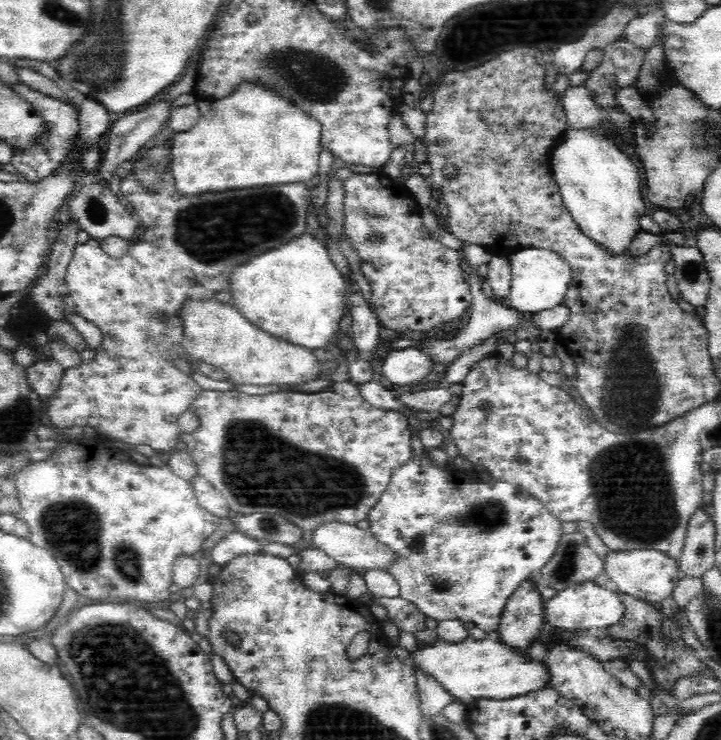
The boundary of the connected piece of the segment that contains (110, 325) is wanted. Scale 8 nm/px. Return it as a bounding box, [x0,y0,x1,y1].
[47,165,313,455]

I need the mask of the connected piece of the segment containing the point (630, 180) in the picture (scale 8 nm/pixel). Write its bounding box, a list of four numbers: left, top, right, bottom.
[551,127,646,258]

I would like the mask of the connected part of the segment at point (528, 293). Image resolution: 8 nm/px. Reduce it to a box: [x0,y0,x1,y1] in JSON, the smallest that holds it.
[505,247,574,315]

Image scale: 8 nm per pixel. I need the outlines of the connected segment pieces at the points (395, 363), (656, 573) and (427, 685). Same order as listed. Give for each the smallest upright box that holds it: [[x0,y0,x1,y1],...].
[[381,346,434,384],[604,548,680,602],[415,668,459,717]]

